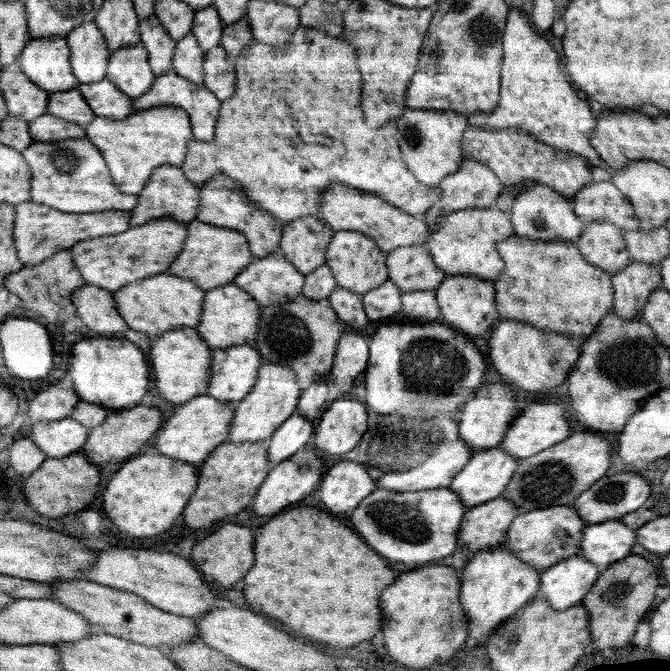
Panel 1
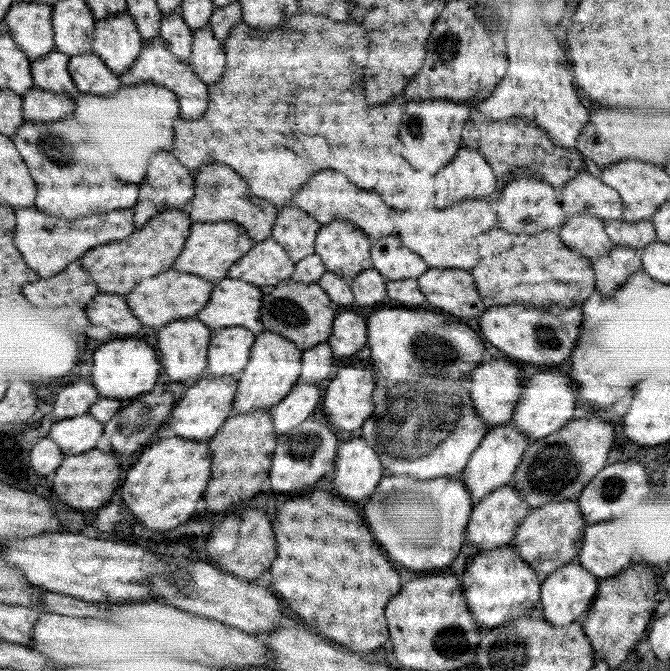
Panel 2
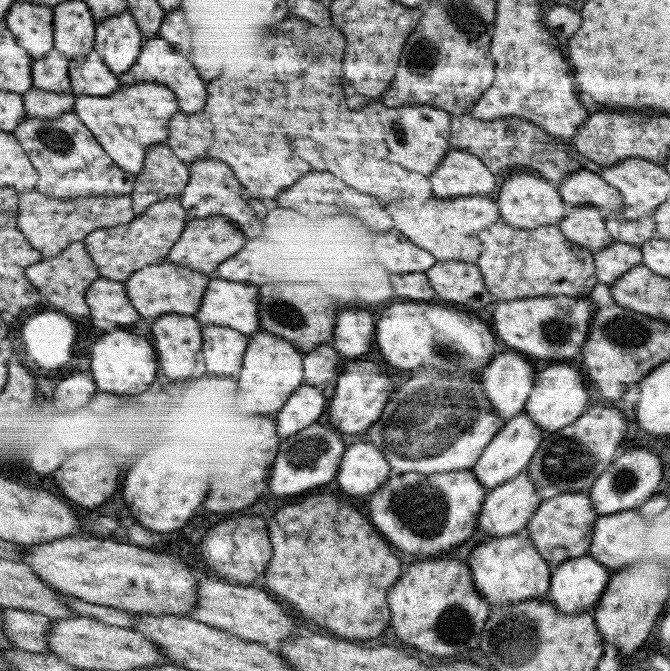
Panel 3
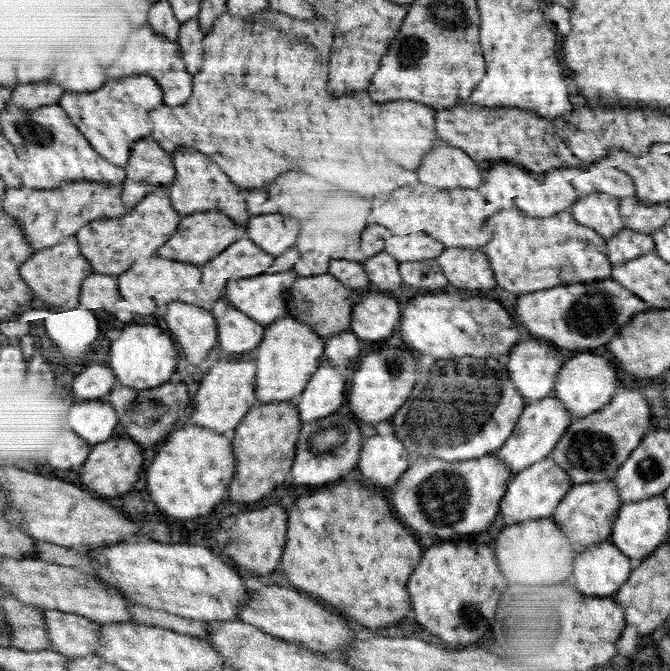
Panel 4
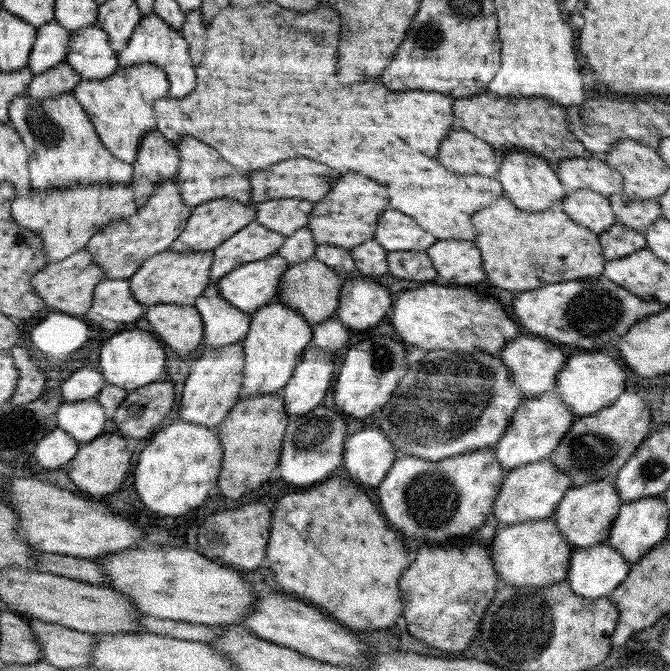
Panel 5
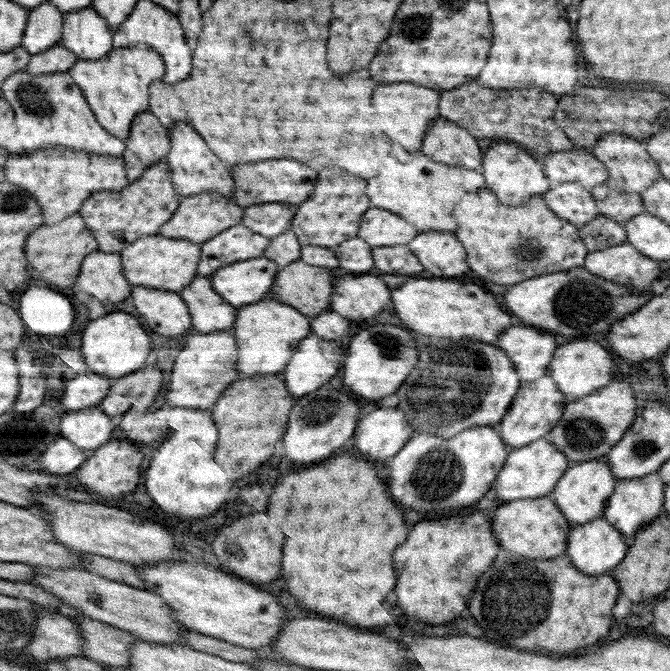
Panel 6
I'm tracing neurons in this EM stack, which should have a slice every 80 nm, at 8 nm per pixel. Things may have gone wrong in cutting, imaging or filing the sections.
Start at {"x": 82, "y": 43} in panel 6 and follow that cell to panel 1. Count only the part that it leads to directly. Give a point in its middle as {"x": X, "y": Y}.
{"x": 105, "y": 99}

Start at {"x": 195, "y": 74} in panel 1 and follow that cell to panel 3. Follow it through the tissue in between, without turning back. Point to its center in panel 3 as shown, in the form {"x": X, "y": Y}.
{"x": 176, "y": 29}

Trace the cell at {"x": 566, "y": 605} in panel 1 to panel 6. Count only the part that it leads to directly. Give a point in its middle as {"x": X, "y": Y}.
{"x": 598, "y": 547}

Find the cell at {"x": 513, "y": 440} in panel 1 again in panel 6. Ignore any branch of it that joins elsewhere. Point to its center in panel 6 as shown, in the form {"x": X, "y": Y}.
{"x": 579, "y": 369}

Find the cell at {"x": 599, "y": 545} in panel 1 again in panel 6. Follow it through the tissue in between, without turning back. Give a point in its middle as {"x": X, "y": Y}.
{"x": 635, "y": 503}

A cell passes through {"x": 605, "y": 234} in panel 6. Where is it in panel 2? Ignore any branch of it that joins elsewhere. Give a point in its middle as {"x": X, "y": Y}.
{"x": 612, "y": 270}

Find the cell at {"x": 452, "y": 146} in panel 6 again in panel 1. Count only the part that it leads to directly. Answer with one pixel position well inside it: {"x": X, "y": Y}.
{"x": 475, "y": 185}

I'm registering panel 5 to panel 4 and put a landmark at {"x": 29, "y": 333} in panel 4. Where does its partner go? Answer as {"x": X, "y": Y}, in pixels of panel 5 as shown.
{"x": 15, "y": 345}

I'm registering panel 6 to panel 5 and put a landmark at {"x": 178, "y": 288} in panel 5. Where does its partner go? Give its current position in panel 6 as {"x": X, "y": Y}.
{"x": 164, "y": 278}

